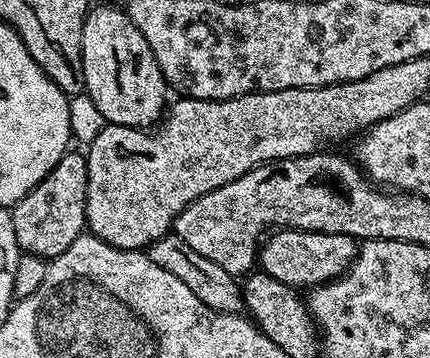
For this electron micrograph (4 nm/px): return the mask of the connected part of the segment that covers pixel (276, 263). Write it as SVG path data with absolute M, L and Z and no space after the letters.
M276 230L266 235L260 245L258 265L262 273L296 288L323 286L350 267L357 249L356 239L344 234L309 232L308 230Z

